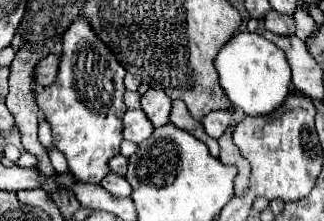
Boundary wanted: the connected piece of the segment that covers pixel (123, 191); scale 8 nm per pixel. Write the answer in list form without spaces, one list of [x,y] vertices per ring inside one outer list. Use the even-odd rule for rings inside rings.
[[[109,173],[101,181],[101,187],[105,191],[109,191],[111,195],[115,195],[115,197],[129,197],[131,195],[131,185],[127,183],[127,179],[121,177],[121,175],[115,175],[115,173]]]

